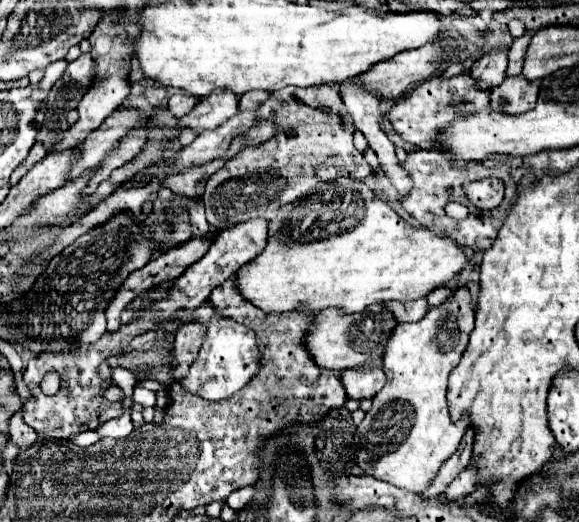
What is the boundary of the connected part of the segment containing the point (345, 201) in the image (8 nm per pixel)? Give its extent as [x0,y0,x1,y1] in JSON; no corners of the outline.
[236,176,468,314]

